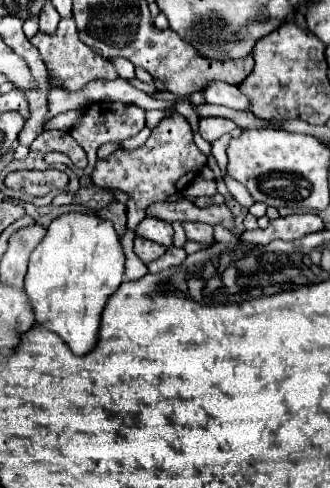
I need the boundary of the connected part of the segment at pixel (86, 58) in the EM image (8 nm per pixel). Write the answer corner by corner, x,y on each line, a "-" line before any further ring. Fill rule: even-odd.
61,18
61,22
59,22
59,26
57,26
57,30
55,30
53,36
37,32
31,38
31,44
41,52
45,64
49,64
51,74
57,76
61,82
67,82
67,86
75,86
75,90
81,90
91,80
99,80
99,78
103,78
103,80
115,80
115,78
119,78
119,74
117,74
115,66
111,64
111,60
101,58
99,54
95,54
93,50
89,50
89,46
85,46
79,40
77,26
75,26
73,18

